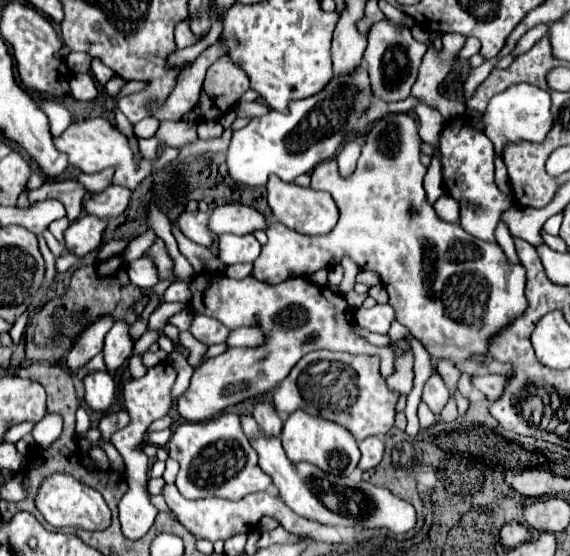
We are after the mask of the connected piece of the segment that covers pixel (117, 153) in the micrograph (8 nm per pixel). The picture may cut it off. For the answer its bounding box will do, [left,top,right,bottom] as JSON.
[53,117,155,189]

